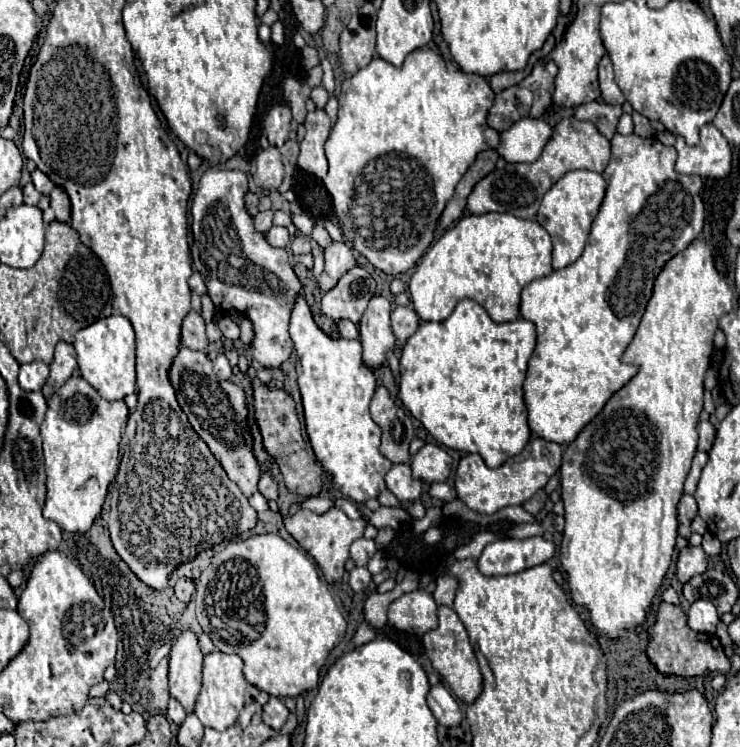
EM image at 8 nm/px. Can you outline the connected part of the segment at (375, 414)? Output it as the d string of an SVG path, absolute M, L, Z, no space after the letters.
M377 387L371 399L371 417L383 431L381 453L391 463L409 463L409 443L415 437L409 413L399 407L385 387Z

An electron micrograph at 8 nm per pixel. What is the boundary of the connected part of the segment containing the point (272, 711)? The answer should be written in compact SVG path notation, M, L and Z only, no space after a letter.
M269 697L267 705L263 707L263 721L275 731L279 731L285 725L287 717L289 717L289 709L283 705L283 701L279 697Z

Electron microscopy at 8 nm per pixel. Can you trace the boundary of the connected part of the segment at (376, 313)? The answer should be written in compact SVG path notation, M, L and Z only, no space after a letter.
M373 295L359 323L363 361L371 369L379 367L385 361L385 351L391 349L395 343L395 337L389 329L389 313L389 299L383 295Z

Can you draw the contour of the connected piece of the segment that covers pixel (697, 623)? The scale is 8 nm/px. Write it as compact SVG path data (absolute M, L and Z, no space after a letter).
M695 601L687 613L687 625L697 633L715 633L715 625L719 623L715 605L709 601Z

